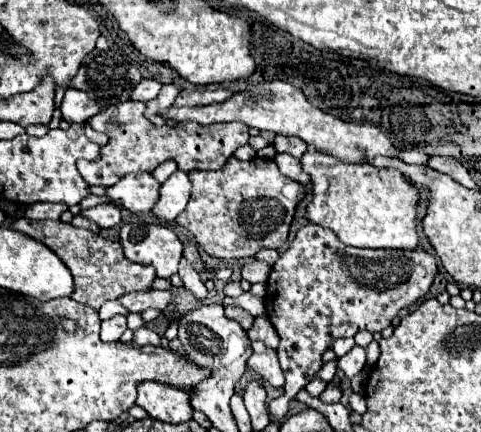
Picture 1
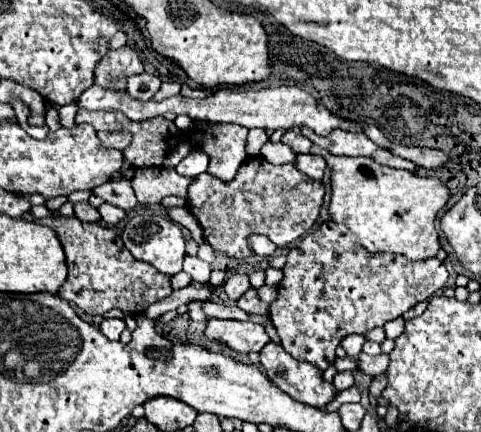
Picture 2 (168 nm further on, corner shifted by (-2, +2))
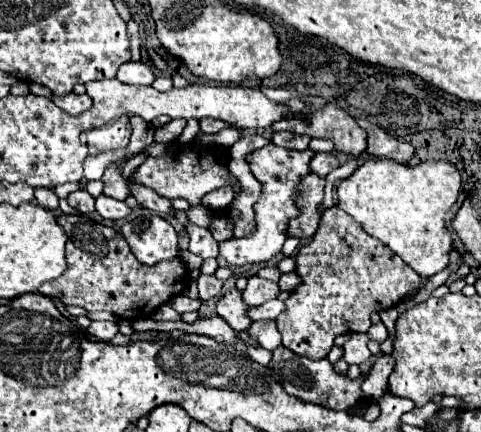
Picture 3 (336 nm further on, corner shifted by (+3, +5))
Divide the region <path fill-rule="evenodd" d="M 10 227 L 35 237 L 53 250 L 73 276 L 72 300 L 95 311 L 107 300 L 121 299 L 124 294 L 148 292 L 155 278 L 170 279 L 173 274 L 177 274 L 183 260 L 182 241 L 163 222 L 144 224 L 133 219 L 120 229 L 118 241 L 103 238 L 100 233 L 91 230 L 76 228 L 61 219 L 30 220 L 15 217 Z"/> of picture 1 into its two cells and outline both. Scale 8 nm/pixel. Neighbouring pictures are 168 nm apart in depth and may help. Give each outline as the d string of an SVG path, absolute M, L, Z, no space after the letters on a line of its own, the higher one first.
M15 217L10 227L35 237L37 241L53 250L73 276L74 289L70 296L72 300L95 311L107 300L121 299L124 294L148 292L158 277L153 266L131 262L126 258L120 242L103 238L100 233L93 233L91 230L76 228L61 219L30 220L26 217Z
M133 219L120 231L118 242L131 262L153 266L162 279L170 279L178 273L183 260L183 244L167 224L144 224Z

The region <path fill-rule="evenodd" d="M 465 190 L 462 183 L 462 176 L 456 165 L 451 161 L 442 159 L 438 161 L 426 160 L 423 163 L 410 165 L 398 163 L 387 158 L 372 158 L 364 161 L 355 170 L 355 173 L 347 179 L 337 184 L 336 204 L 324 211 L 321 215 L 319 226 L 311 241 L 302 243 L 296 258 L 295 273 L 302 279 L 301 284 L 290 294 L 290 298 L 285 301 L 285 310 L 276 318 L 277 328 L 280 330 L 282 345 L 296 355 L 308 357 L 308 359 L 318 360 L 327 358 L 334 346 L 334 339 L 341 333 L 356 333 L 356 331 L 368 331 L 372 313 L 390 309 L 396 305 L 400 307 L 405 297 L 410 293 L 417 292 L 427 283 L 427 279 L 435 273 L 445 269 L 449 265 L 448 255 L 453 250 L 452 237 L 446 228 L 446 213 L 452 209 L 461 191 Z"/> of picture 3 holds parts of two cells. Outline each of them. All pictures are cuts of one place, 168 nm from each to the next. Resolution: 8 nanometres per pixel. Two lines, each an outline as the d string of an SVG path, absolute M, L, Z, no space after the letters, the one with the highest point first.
M372 158L359 165L351 177L339 182L335 192L337 207L360 224L365 233L380 240L384 246L389 246L419 277L428 279L449 265L448 255L453 250L453 238L446 228L446 213L452 209L463 190L461 173L451 161L426 160L410 167L392 159Z
M337 204L323 212L321 215L319 226L314 236L311 238L311 241L306 241L302 243L299 248L299 252L296 258L296 269L295 273L299 275L302 279L301 284L290 294L290 298L285 301L285 310L280 313L280 316L276 318L277 328L280 330L282 345L296 355L301 355L301 357L308 357L308 359L318 360L327 358L328 354L334 346L334 339L337 335L341 333L356 333L356 331L368 331L372 323L370 323L372 313L384 311L384 309L390 309L390 307L395 307L396 305L400 307L402 305L405 297L410 293L417 292L422 289L427 283L427 278L419 277L418 273L406 265L402 258L398 257L396 253L389 248L389 246L384 246L381 244L380 240L372 237L369 233L365 233L364 229L360 224L357 224L356 221L353 221L353 218L348 215L345 211L342 211L340 207L337 207Z

